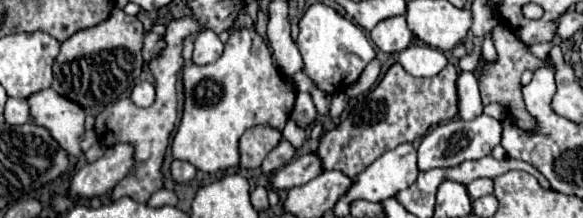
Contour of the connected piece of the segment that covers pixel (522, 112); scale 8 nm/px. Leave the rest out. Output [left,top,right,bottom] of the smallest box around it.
[479,24,549,132]

